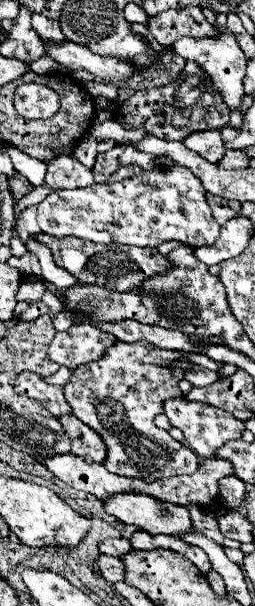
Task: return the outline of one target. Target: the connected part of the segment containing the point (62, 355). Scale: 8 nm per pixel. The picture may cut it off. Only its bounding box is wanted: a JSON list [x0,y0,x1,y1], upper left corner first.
[48,324,116,370]

